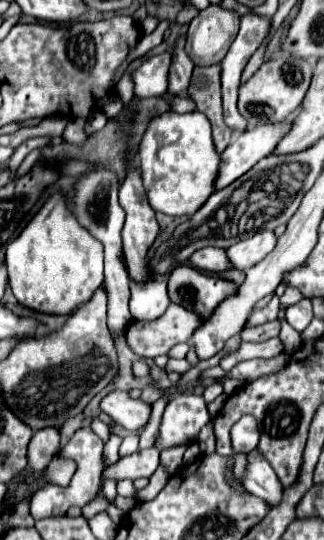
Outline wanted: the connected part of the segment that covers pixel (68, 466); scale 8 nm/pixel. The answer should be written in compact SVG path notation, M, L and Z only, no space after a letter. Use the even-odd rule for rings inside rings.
M55 457L55 459L51 461L51 467L47 469L47 475L39 481L39 487L41 487L41 483L45 483L45 481L55 481L57 485L67 485L69 479L71 479L71 475L73 475L73 471L75 471L75 463L71 463L71 461L61 461L59 457Z

